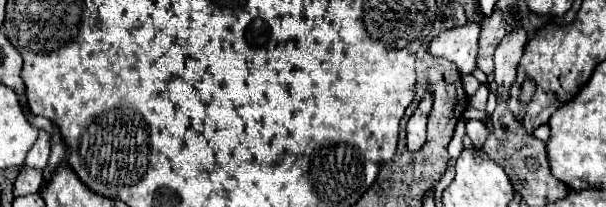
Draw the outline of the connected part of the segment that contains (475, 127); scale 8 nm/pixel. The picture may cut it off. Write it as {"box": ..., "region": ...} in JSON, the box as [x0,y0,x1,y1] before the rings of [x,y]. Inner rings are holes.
{"box":[466,119,488,149],"region":[[[472,119],[466,123],[466,135],[472,139],[474,147],[480,149],[482,143],[486,141],[486,135],[488,135],[488,125],[486,121],[478,121],[478,119]]]}

